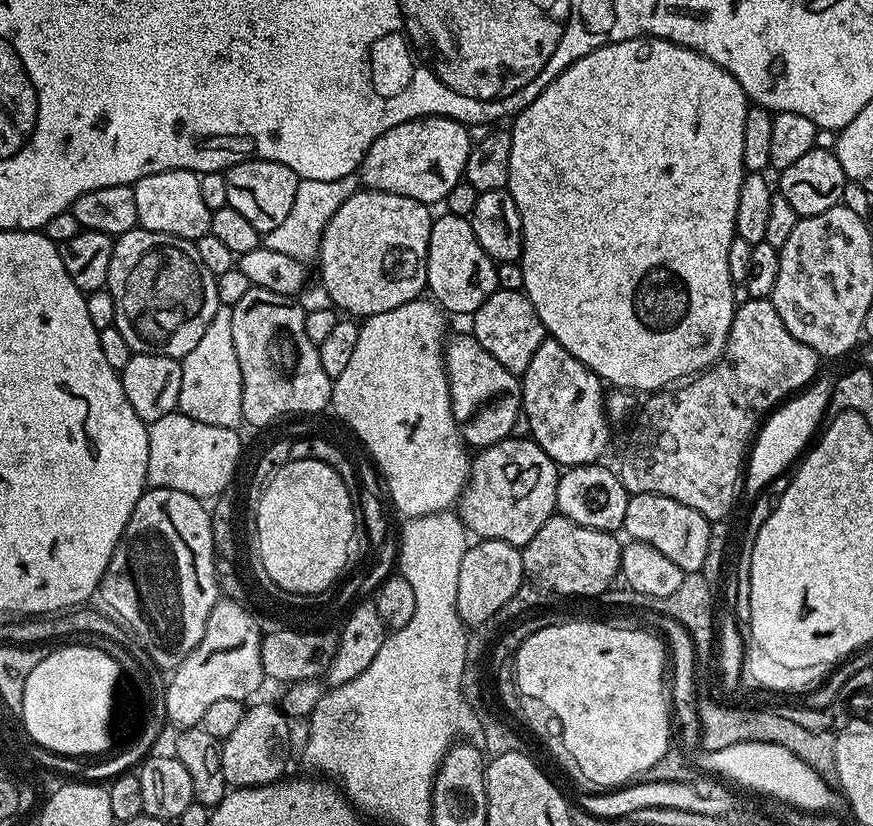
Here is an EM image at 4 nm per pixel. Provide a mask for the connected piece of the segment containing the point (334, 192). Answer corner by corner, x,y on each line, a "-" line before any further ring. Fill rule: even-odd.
352,173
341,179
332,179
330,182
318,179
300,180
294,194
294,205
286,214
285,221
274,230
263,235
263,247
275,250
287,257
294,258
305,266
311,265
319,255
321,236
330,218
337,212
338,207
346,198
352,197
361,187
357,173

